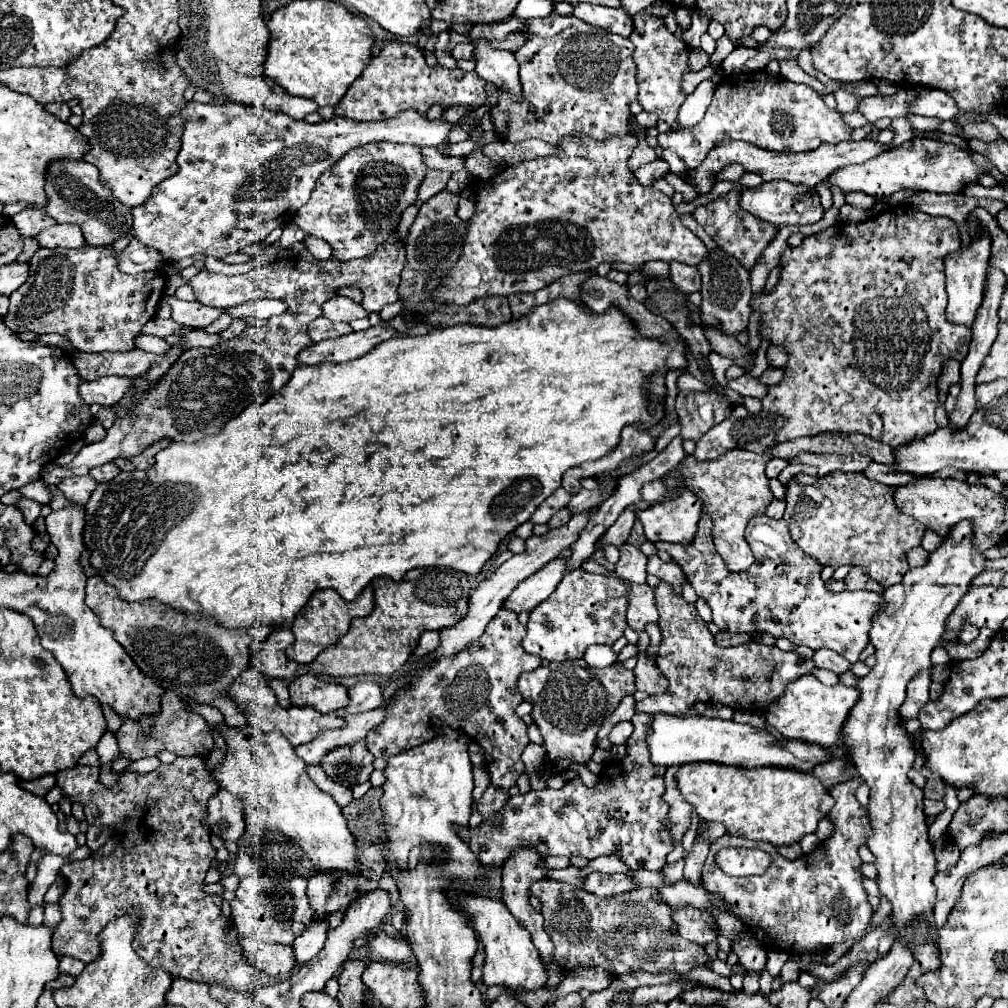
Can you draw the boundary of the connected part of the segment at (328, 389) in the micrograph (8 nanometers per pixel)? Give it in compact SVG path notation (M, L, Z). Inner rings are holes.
M566 298L542 304L530 314L496 328L478 324L438 324L438 328L432 328L426 336L390 338L370 354L352 362L298 366L280 392L264 404L252 404L242 410L222 432L192 444L172 442L166 450L156 454L154 468L144 472L120 472L114 480L98 484L84 506L84 544L86 550L92 552L92 566L98 568L108 584L118 588L120 598L128 602L156 598L182 612L204 612L226 628L246 628L258 620L270 626L286 626L316 590L332 588L344 600L354 600L374 578L388 576L392 580L402 580L412 568L446 566L464 574L478 574L496 552L500 540L522 522L530 520L532 512L560 488L568 468L606 456L618 446L620 432L628 424L640 424L642 430L658 424L666 410L666 374L670 370L686 372L686 368L686 344L676 332L670 332L670 336L646 338L622 310L612 306L604 314L596 314ZM650 402L654 404L654 414L648 412Z

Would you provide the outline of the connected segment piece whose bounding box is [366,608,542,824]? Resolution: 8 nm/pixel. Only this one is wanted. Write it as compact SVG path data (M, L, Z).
M502 608L494 620L486 626L486 632L470 648L448 656L438 658L428 664L424 672L414 680L414 684L402 688L394 702L386 708L386 720L372 728L366 736L368 750L378 758L390 758L404 750L410 750L434 736L442 734L438 726L432 724L432 718L438 718L446 726L464 732L468 738L478 742L486 752L486 770L490 774L490 786L476 804L484 822L496 824L496 814L510 800L508 790L516 786L518 776L524 772L524 762L520 754L530 744L526 734L526 722L516 716L516 706L524 702L516 682L522 672L530 672L542 664L542 658L530 656L522 650L522 638L526 636L526 626L518 622L514 612Z

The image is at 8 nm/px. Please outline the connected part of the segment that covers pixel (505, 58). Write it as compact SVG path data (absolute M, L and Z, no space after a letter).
M472 40L474 44L474 58L476 58L476 72L486 82L494 82L496 88L504 88L510 92L512 100L520 100L522 88L518 78L518 62L512 52L494 50L488 40Z

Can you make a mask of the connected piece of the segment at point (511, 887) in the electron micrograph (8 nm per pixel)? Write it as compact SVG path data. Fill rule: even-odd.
M518 848L518 852L512 854L510 860L506 860L504 868L502 868L502 894L504 894L504 904L506 908L510 910L510 914L532 934L532 942L534 946L540 950L540 956L542 956L542 962L546 966L546 972L548 972L548 982L546 982L546 988L556 988L560 982L562 982L562 968L552 964L550 962L550 956L554 952L554 944L550 940L550 936L544 932L544 926L542 926L542 914L536 912L532 906L530 906L530 884L542 880L546 874L546 868L542 866L542 856L534 850L534 848Z

